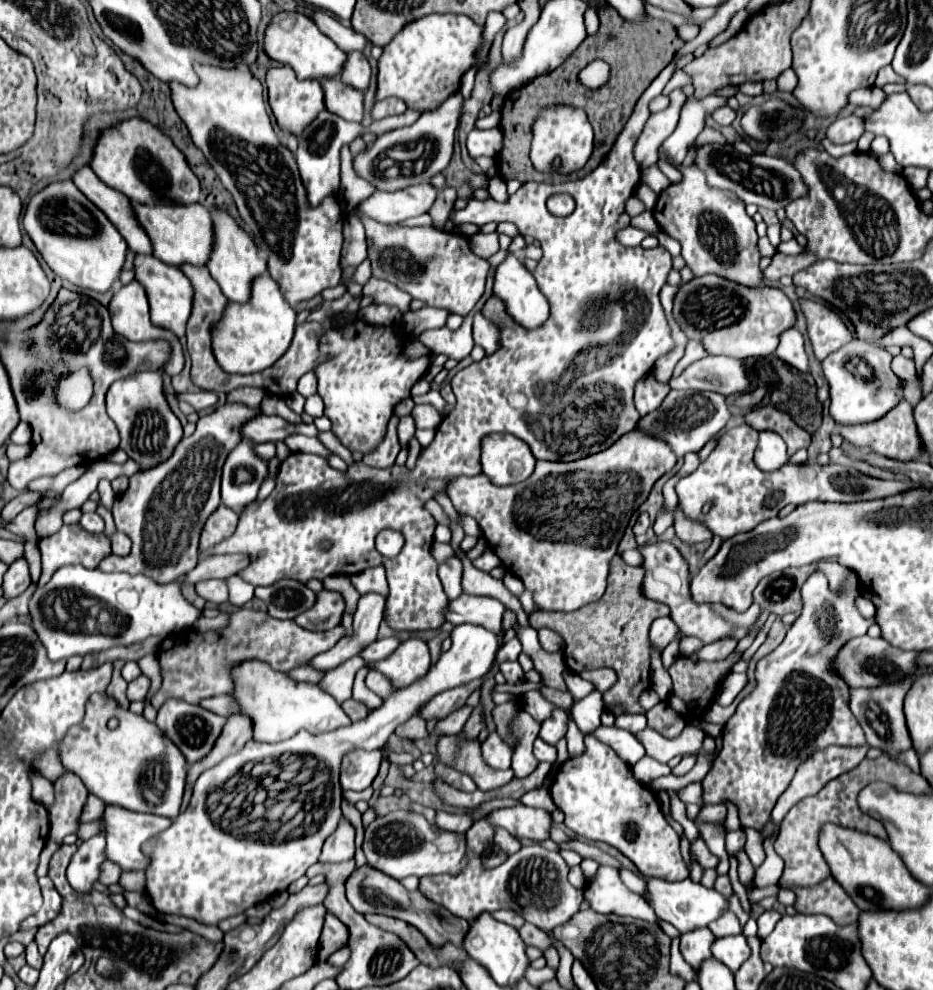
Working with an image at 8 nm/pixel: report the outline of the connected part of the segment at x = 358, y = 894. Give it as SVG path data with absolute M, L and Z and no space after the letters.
M368 865L356 867L344 885L346 885L346 899L358 913L380 913L380 915L388 915L394 919L402 919L408 925L414 925L436 947L440 947L444 941L462 945L462 939L470 925L466 919L460 919L452 915L448 909L432 903L420 891L414 891L414 893L404 891L400 881L376 871L374 867L368 867Z

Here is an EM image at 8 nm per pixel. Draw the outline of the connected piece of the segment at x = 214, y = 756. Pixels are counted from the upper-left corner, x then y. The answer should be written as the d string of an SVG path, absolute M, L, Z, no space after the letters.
M230 715L224 731L220 733L220 739L216 741L216 747L212 747L212 751L200 759L200 763L192 763L186 775L186 785L194 783L204 771L206 767L212 767L216 763L220 763L222 759L226 759L228 755L240 751L240 747L244 747L244 743L248 743L252 739L252 723L246 715Z

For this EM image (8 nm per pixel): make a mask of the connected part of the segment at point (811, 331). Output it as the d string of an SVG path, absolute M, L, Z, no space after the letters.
M798 299L798 301L806 317L808 337L814 355L819 361L823 361L829 354L852 340L852 333L842 321L839 312L820 301L812 299Z

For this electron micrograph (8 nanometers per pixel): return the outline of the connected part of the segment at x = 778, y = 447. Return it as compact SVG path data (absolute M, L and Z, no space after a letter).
M762 431L758 433L758 447L756 447L756 455L754 461L762 471L774 471L778 467L782 467L788 461L786 455L786 443L782 441L780 435L776 435L774 431Z

